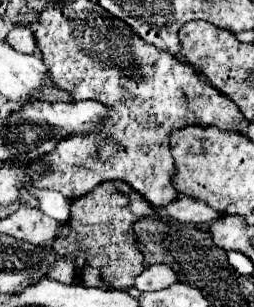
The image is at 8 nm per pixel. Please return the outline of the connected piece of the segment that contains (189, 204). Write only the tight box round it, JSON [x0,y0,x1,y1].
[163,194,217,224]

